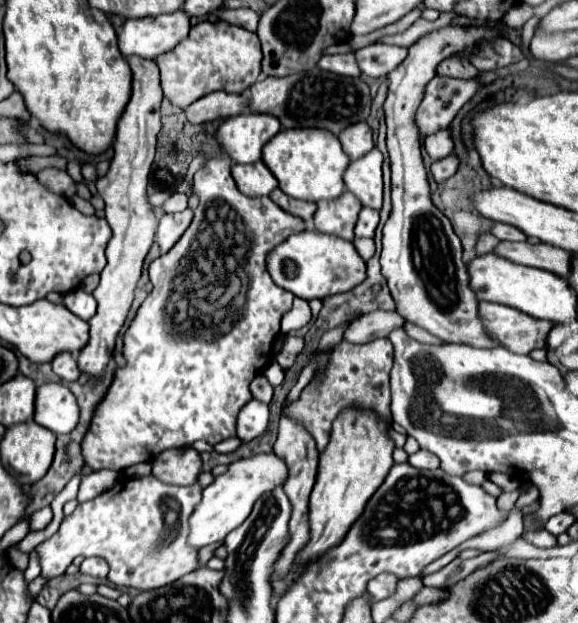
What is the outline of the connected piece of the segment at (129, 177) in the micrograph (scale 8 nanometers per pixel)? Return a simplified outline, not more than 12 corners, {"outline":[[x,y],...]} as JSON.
{"outline":[[127,57],[131,101],[109,173],[113,231],[79,369],[99,377],[133,303],[157,221],[147,201],[161,129],[159,67]]}

